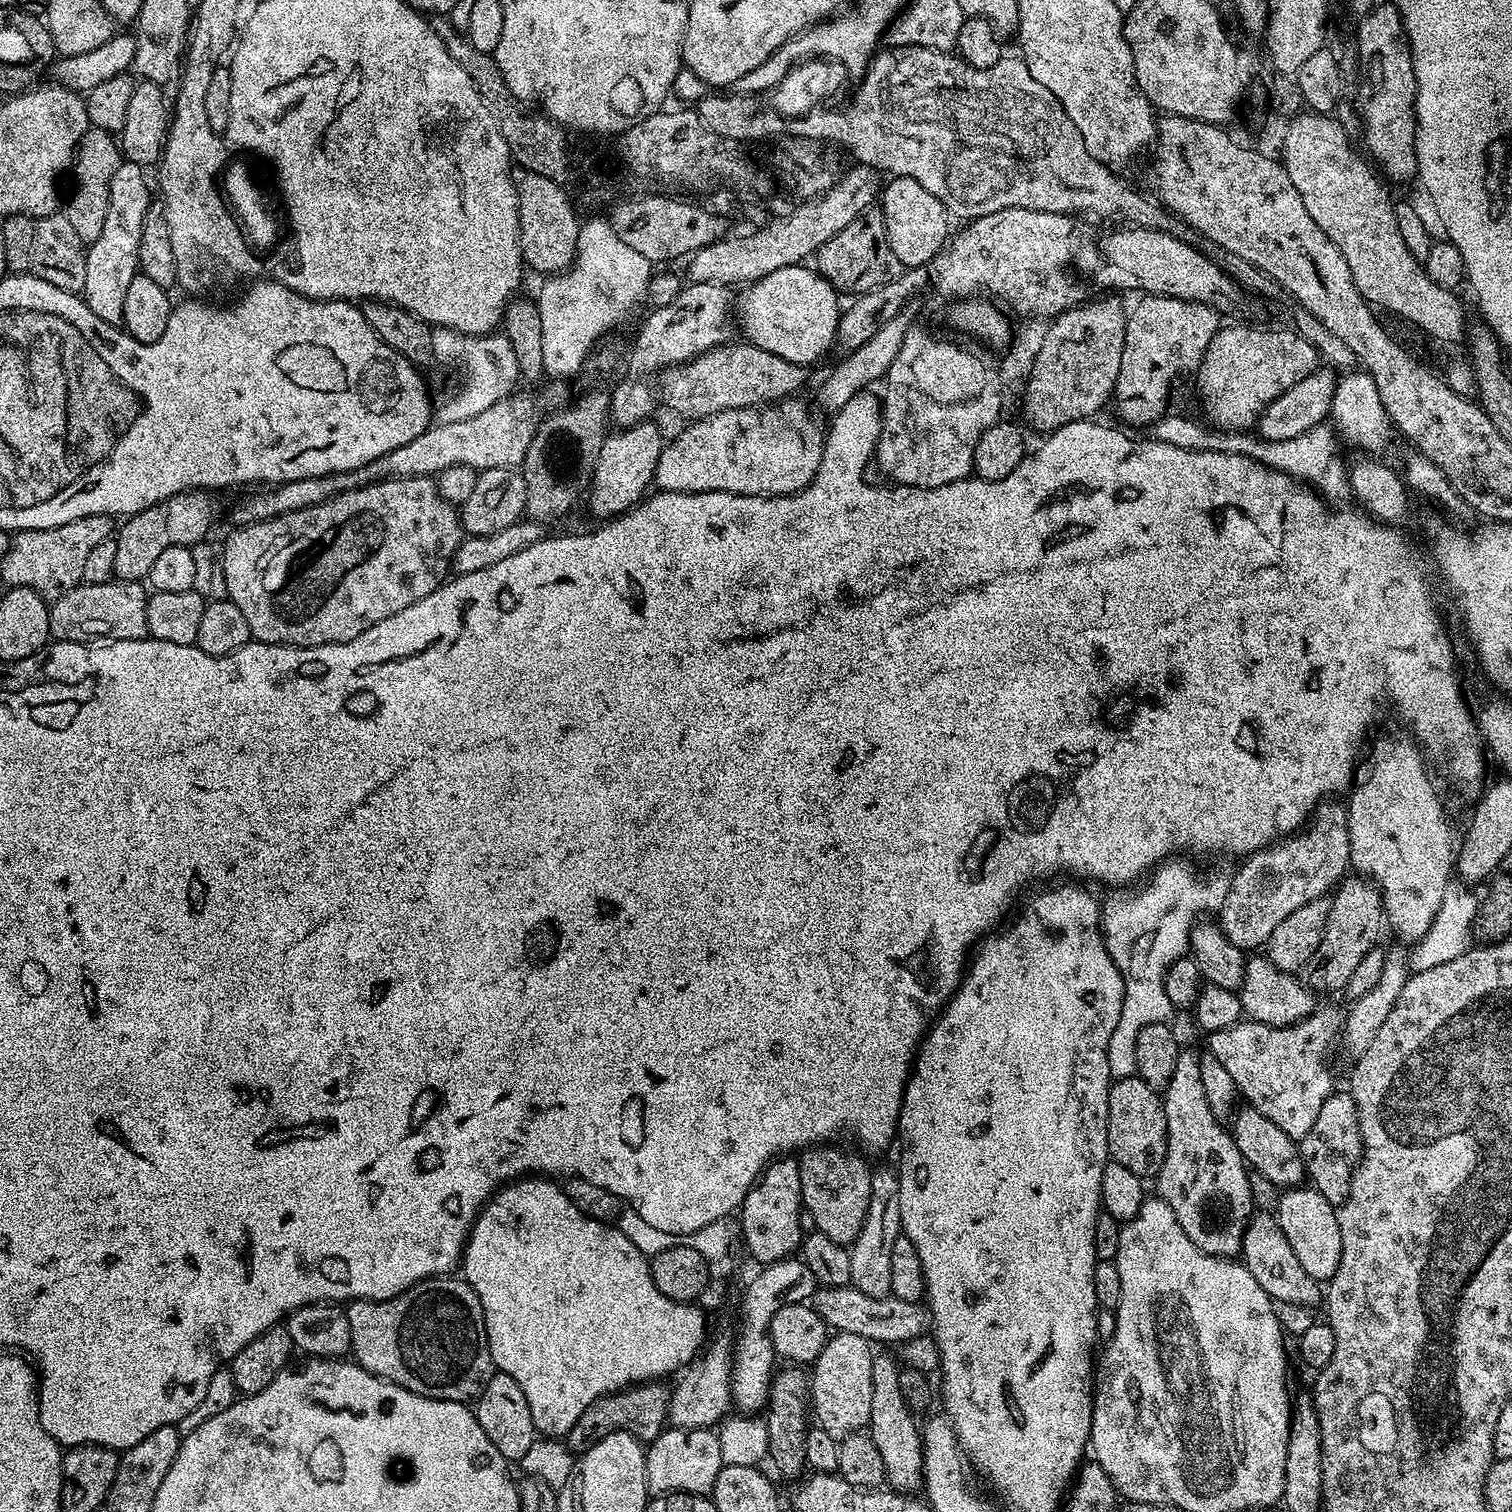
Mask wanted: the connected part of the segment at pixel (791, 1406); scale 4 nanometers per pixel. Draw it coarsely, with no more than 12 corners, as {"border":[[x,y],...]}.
{"border":[[784,1366],[768,1387],[767,1459],[805,1471],[810,1376]]}

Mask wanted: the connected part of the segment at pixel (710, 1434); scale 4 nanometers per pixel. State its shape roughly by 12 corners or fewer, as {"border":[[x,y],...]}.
{"border":[[665,1427],[647,1445],[652,1494],[711,1493],[712,1428]]}

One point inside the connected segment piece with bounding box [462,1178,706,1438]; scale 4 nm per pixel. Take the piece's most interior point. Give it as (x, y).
(571, 1312)

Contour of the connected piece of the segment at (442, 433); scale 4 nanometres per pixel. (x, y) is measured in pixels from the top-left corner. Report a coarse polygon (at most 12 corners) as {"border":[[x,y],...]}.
{"border":[[534,397],[433,423],[349,472],[249,491],[233,525],[318,506],[379,480],[446,466],[519,469],[541,419]]}

